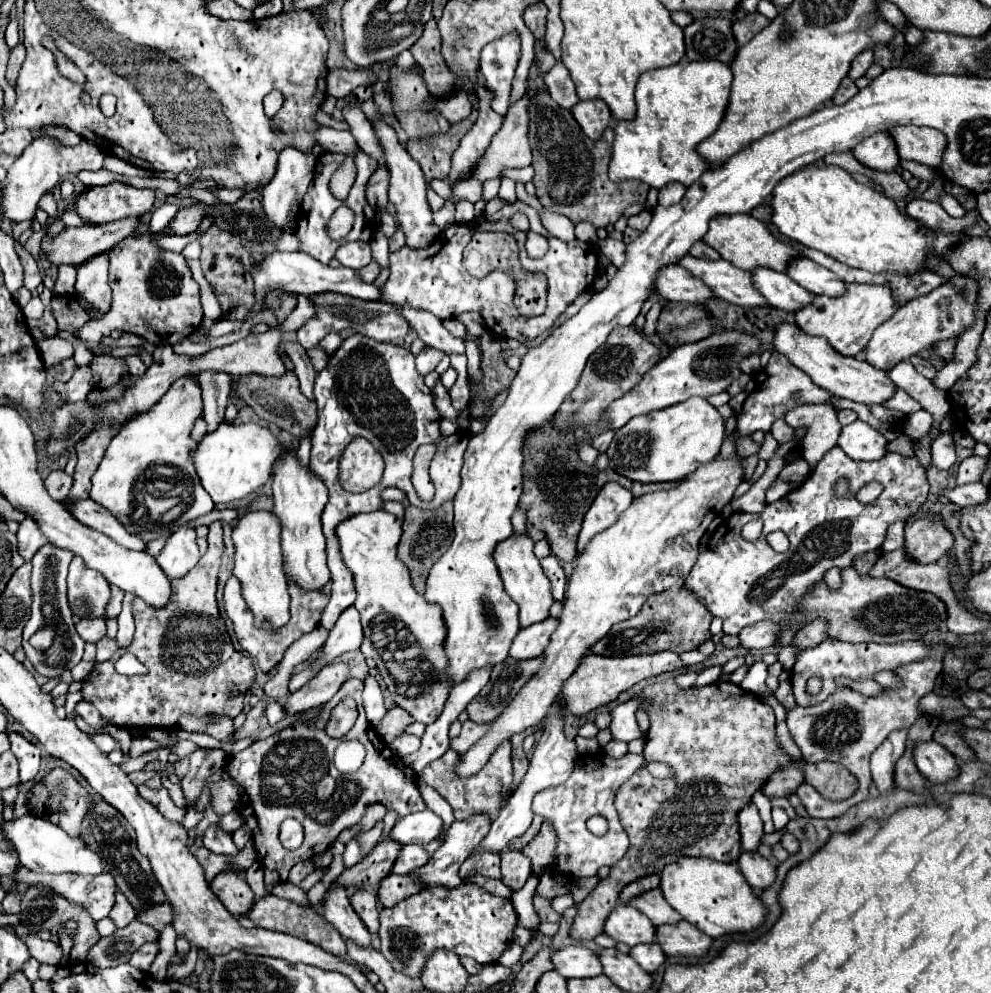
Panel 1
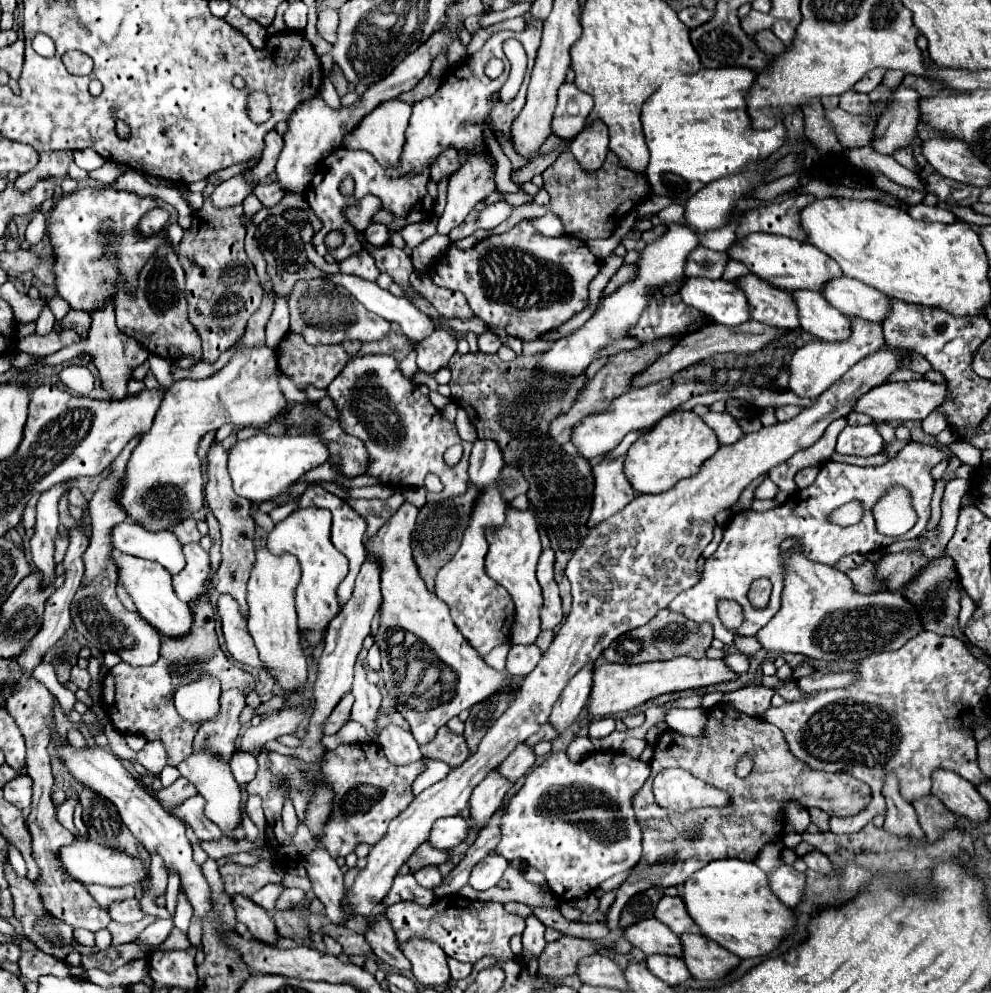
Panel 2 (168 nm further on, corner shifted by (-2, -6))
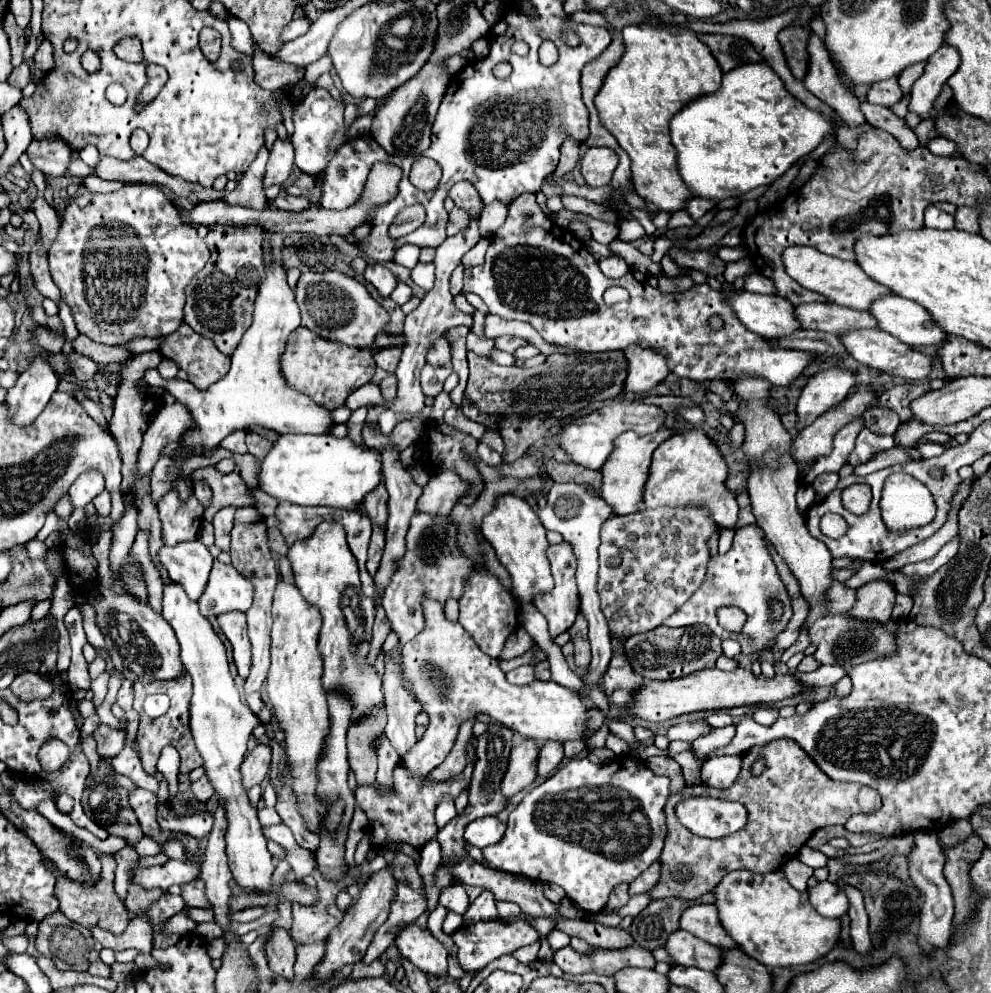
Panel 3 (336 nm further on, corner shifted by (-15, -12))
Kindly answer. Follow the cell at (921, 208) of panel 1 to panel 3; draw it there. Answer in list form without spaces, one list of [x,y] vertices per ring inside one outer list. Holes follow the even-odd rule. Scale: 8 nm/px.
[[[928,205],[924,211],[924,223],[926,227],[932,227],[932,229],[952,229],[954,217],[940,211],[936,205]]]

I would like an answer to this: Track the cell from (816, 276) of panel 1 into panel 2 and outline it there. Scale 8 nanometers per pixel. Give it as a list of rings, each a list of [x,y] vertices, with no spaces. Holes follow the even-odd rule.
[[[835,277],[827,281],[821,295],[843,315],[855,315],[869,321],[883,321],[887,315],[889,297],[851,277]]]

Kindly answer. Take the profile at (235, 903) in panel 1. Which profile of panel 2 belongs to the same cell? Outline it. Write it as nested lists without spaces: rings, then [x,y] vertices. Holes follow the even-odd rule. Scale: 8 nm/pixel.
[[[235,895],[231,901],[233,901],[233,907],[235,907],[237,921],[243,923],[255,939],[261,939],[265,943],[275,943],[277,941],[275,923],[263,907],[259,907],[249,897],[243,897],[243,895]]]

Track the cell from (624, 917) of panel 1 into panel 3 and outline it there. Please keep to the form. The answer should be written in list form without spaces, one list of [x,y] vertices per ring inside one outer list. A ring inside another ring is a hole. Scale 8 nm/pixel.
[[[676,931],[668,937],[666,951],[676,959],[678,965],[698,967],[704,971],[716,971],[722,963],[722,951],[716,945],[710,945],[688,931]]]

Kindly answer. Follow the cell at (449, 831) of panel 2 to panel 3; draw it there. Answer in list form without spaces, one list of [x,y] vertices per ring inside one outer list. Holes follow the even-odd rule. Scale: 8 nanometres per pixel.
[[[482,817],[472,823],[468,823],[464,831],[464,839],[480,849],[498,843],[506,833],[506,823],[502,823],[498,817]]]

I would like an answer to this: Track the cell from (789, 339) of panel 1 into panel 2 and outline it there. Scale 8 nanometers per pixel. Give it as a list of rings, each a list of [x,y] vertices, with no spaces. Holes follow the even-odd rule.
[[[927,379],[919,381],[887,381],[877,385],[875,389],[869,389],[863,393],[857,401],[853,411],[855,413],[865,413],[873,417],[875,421],[923,421],[935,407],[939,407],[947,397],[947,387],[945,385],[935,385],[929,383]]]

